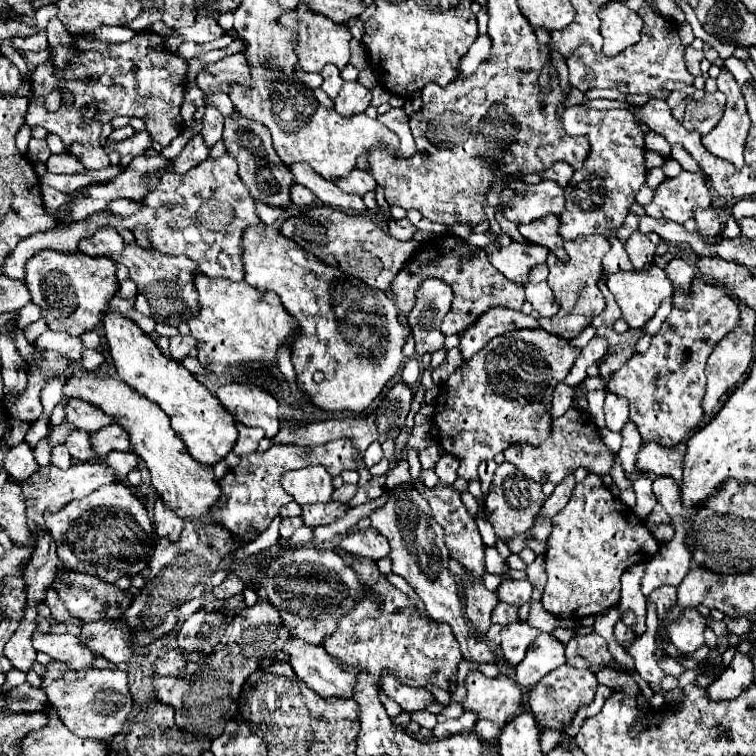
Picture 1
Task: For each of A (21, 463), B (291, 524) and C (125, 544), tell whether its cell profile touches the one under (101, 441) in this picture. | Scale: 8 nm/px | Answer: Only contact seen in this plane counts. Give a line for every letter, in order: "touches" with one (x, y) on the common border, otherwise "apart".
A: apart
B: apart
C: apart

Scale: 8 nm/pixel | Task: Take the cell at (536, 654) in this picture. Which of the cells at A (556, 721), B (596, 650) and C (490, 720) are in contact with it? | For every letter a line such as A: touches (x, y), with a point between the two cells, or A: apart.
A: touches (545, 674)
B: touches (564, 655)
C: touches (517, 683)

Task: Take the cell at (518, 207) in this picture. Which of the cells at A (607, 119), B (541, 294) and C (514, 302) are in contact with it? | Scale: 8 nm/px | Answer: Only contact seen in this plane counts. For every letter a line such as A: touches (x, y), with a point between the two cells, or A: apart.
A: touches (565, 202)
B: apart
C: apart

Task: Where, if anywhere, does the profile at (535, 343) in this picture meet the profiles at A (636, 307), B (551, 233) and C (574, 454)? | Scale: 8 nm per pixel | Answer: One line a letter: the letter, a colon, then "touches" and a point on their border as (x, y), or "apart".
A: apart
B: apart
C: touches (531, 444)

